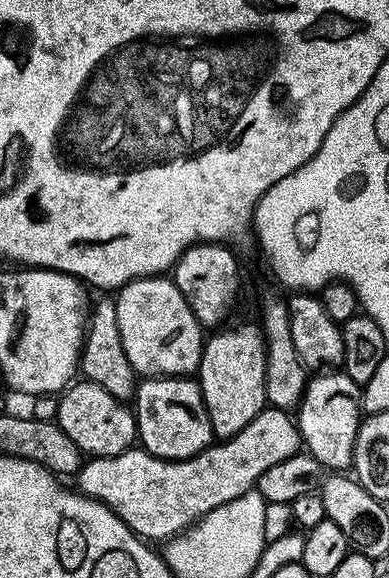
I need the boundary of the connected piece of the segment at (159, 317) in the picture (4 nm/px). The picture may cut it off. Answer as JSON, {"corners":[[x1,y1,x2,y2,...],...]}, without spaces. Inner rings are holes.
{"corners":[[152,275,129,281,118,290,114,302,121,347,125,347,125,355,136,375,146,379,198,374,205,329,170,276]]}

